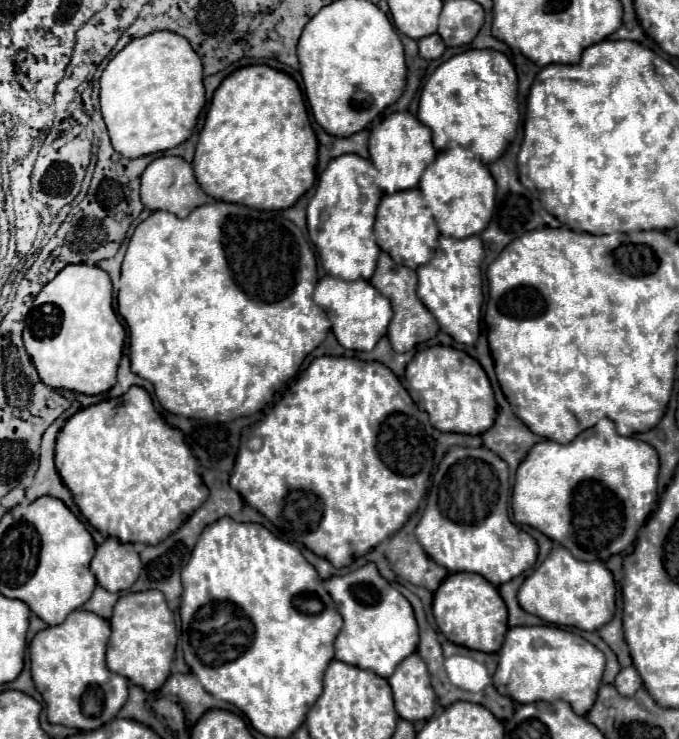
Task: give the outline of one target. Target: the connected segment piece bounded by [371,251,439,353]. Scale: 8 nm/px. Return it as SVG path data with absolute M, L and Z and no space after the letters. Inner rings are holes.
M385 251L379 255L377 261L377 269L371 277L373 287L377 287L389 301L393 307L393 319L389 323L389 341L393 345L395 351L405 353L409 349L413 349L415 345L429 341L431 337L437 335L439 325L437 319L429 313L429 309L421 303L421 299L417 297L417 273L405 265L397 265Z

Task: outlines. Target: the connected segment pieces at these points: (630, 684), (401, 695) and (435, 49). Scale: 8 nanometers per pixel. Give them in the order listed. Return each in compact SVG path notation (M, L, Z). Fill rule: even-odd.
M623 667L615 677L615 687L621 695L633 695L641 687L641 677L637 675L635 667Z
M413 653L405 657L389 677L393 689L395 711L407 721L429 719L435 707L435 691L429 681L425 661Z
M437 33L427 35L427 37L419 39L417 43L419 43L419 55L423 59L427 59L427 61L439 59L443 55L443 51L445 51L445 43L443 43L443 39Z

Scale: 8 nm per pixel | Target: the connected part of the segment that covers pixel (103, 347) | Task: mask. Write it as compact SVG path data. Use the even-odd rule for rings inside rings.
M69 265L43 287L27 315L23 343L45 385L99 395L117 383L115 375L123 355L125 329L117 321L111 301L109 273L97 265Z

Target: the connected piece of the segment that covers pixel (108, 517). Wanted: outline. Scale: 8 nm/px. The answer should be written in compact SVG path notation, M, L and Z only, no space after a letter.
M131 387L125 395L121 397L115 397L115 399L107 399L107 401L101 401L101 403L95 403L95 405L89 405L81 411L77 411L71 419L67 419L67 423L63 425L61 433L56 440L55 446L55 465L57 465L57 471L63 479L63 483L69 487L71 495L73 495L73 501L75 505L79 507L81 515L97 529L101 531L103 535L109 535L109 537L117 537L121 539L123 543L133 543L133 541L147 541L147 545L157 545L157 541L169 537L173 531L177 531L181 527L181 523L207 499L209 495L209 489L205 487L199 471L197 471L197 459L195 455L191 453L191 449L187 447L185 451L185 437L179 429L171 427L155 409L153 409L153 401L149 397L149 393L143 389L143 387Z

